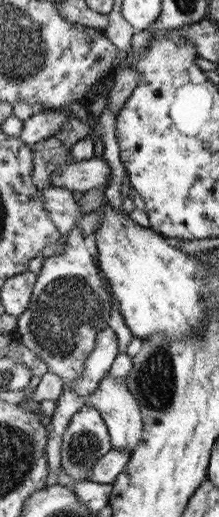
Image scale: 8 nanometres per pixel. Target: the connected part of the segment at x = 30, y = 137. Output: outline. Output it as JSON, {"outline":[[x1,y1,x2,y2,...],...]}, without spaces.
{"outline":[[53,109,47,115,45,112,34,111,33,116,22,121,19,139,24,144,34,144,42,139,57,134,68,119,68,114,62,109]]}

